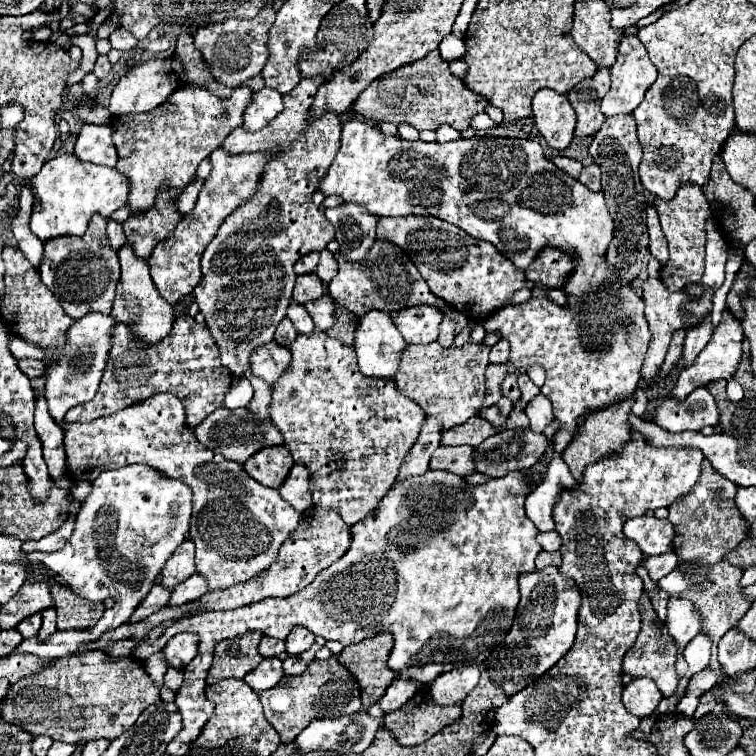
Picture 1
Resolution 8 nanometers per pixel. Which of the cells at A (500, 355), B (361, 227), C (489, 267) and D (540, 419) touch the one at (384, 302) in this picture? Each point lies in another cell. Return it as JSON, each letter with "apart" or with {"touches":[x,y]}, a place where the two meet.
{"A":"apart","B":{"touches":[361,257]},"C":{"touches":[418,270]},"D":"apart"}

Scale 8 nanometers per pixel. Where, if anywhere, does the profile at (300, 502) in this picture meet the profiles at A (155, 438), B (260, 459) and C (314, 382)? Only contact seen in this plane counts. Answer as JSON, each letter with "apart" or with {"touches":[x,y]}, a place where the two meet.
{"A":{"touches":[288,502]},"B":{"touches":[287,476]},"C":{"touches":[309,479]}}

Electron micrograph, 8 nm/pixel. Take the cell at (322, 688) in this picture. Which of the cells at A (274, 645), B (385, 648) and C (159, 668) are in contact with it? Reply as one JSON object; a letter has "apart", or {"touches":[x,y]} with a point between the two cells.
{"A":"apart","B":{"touches":[354,677]},"C":"apart"}

